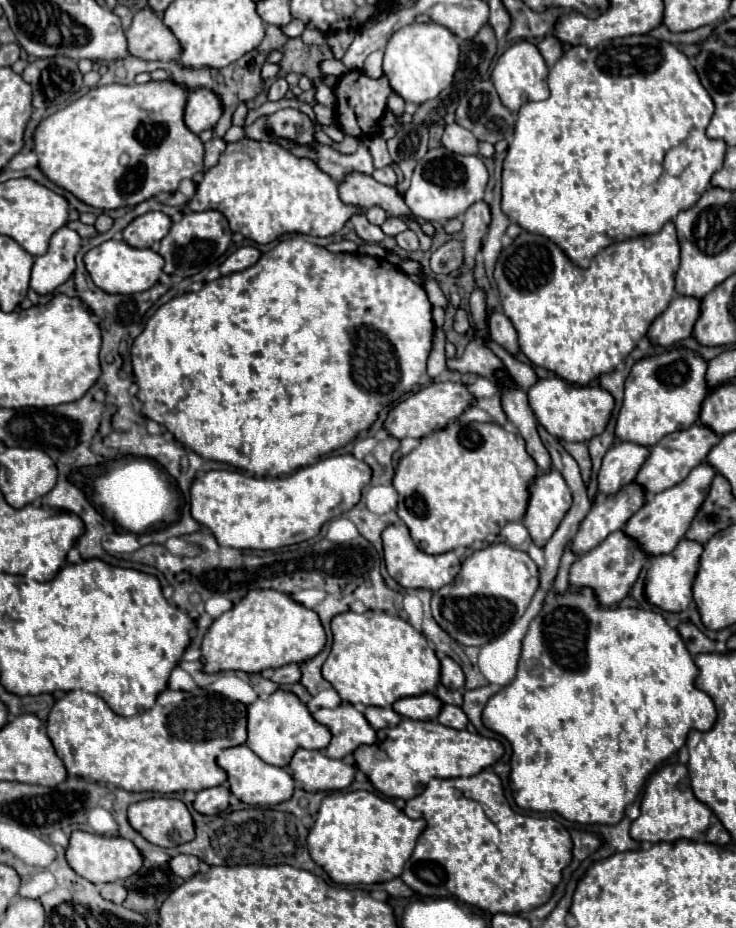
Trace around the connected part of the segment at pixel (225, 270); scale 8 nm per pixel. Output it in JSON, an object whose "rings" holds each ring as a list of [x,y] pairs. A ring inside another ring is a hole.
{"rings":[[[242,246],[238,248],[234,254],[230,254],[226,258],[226,262],[220,266],[220,274],[222,276],[228,276],[232,272],[240,272],[240,270],[246,270],[250,268],[252,264],[256,264],[260,258],[260,252],[254,248],[254,246]]]}

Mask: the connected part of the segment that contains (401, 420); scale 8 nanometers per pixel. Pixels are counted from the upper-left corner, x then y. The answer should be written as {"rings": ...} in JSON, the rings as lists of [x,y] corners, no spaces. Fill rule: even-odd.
{"rings":[[[432,382],[430,386],[410,394],[408,398],[404,398],[402,402],[396,404],[396,408],[392,408],[384,420],[384,430],[392,436],[392,438],[422,438],[442,426],[448,424],[448,420],[460,416],[468,406],[472,404],[472,394],[468,392],[468,388],[462,382]]]}

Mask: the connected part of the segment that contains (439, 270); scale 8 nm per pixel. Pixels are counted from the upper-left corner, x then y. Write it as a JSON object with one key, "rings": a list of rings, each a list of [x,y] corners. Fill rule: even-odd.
{"rings":[[[452,238],[436,252],[432,252],[430,268],[434,274],[450,274],[462,266],[462,242]]]}

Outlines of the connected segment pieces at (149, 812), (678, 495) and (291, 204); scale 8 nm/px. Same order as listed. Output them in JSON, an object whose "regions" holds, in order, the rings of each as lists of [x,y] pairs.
{"regions":[[[[148,798],[128,808],[130,826],[150,844],[170,848],[194,838],[194,824],[184,802],[176,798]]],[[[700,464],[698,468],[694,468],[686,480],[682,480],[680,484],[654,494],[646,500],[646,504],[628,520],[628,524],[624,526],[624,534],[630,536],[632,540],[636,540],[636,544],[648,554],[648,556],[660,556],[660,554],[670,554],[674,550],[674,546],[684,538],[686,530],[690,528],[692,518],[696,516],[702,500],[706,498],[706,492],[710,490],[710,480],[714,478],[714,470],[708,464]]],[[[242,138],[240,142],[228,144],[220,154],[220,160],[214,168],[204,172],[202,182],[196,186],[196,194],[188,202],[192,212],[218,210],[226,216],[230,230],[240,232],[244,238],[258,244],[270,244],[272,240],[284,234],[310,234],[310,236],[332,236],[336,234],[354,214],[354,208],[342,204],[338,198],[338,184],[326,176],[312,160],[302,160],[278,148],[274,142]]]]}

